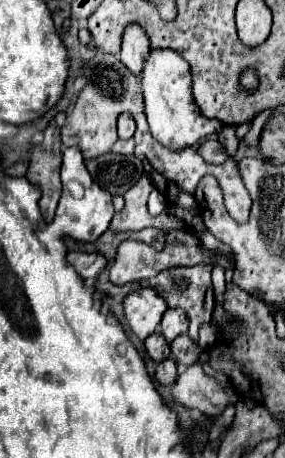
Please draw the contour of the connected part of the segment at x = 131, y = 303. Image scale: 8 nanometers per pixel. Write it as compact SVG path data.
M151 287L129 293L123 305L125 305L127 323L141 341L155 333L155 329L161 323L163 313L167 311L165 299Z

